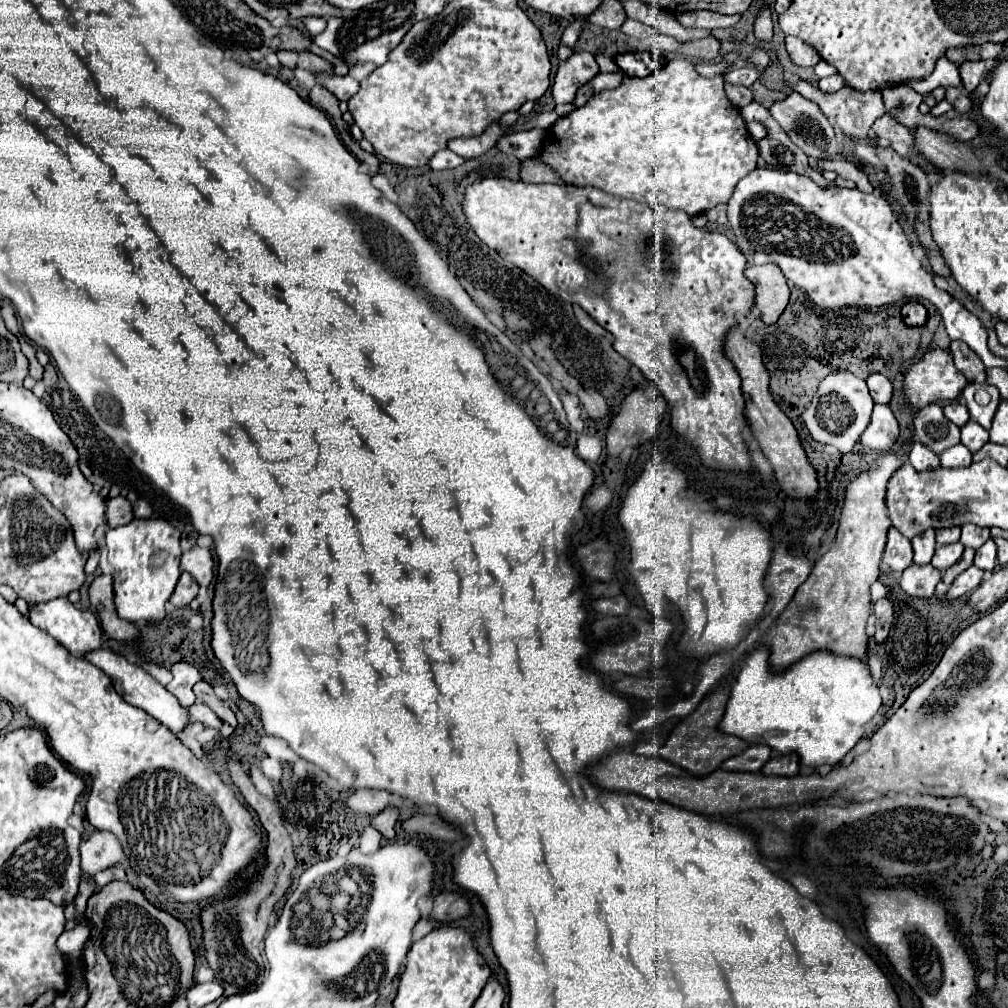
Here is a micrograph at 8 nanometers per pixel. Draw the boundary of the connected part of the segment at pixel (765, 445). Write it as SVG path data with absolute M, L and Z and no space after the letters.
M731 330L725 338L725 354L729 356L729 360L735 364L743 384L743 396L745 396L745 414L751 426L753 436L757 438L761 452L767 456L767 460L773 464L775 470L775 478L779 480L779 486L785 494L789 494L791 498L801 498L801 500L813 500L819 492L819 480L817 480L817 470L813 468L813 464L809 462L799 434L793 426L793 422L781 412L781 408L775 404L773 396L769 394L769 372L763 366L763 358L761 358L761 348L753 342L749 342L739 330Z

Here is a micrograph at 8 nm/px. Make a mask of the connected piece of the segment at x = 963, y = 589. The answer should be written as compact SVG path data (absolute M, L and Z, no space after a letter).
M971 566L967 568L963 574L959 574L955 578L955 582L951 584L949 592L947 592L947 598L959 598L959 596L965 596L969 592L973 592L983 580L983 570L979 570L977 566Z

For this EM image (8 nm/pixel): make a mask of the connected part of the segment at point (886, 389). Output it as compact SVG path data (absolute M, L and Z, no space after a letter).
M871 374L867 378L867 386L869 386L869 392L873 396L873 400L877 404L889 404L891 398L893 398L893 384L889 378L885 378L883 374Z

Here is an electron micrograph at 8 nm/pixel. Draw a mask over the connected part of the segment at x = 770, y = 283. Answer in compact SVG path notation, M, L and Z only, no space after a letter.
M773 262L749 266L745 270L745 276L755 284L755 306L761 310L763 322L777 322L777 318L789 304L789 286L781 268Z

